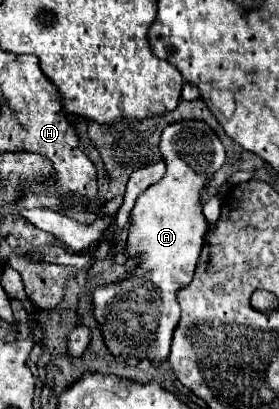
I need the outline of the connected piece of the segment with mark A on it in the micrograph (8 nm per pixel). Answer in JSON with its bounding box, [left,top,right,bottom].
[93,120,225,362]

